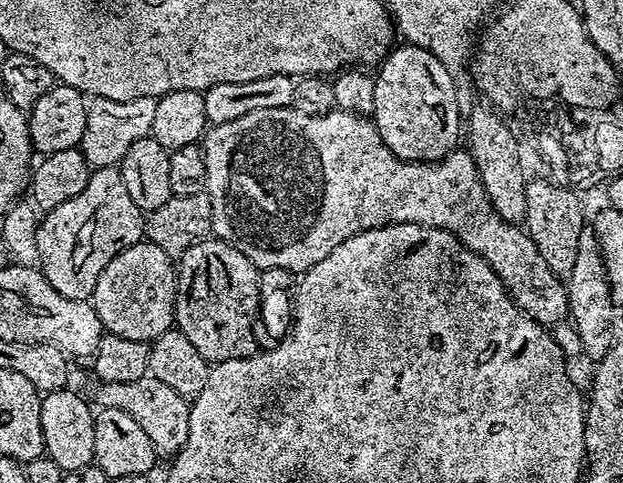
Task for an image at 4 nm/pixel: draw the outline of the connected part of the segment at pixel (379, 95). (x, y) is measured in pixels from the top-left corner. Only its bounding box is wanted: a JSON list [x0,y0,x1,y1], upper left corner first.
[371,42,463,164]

